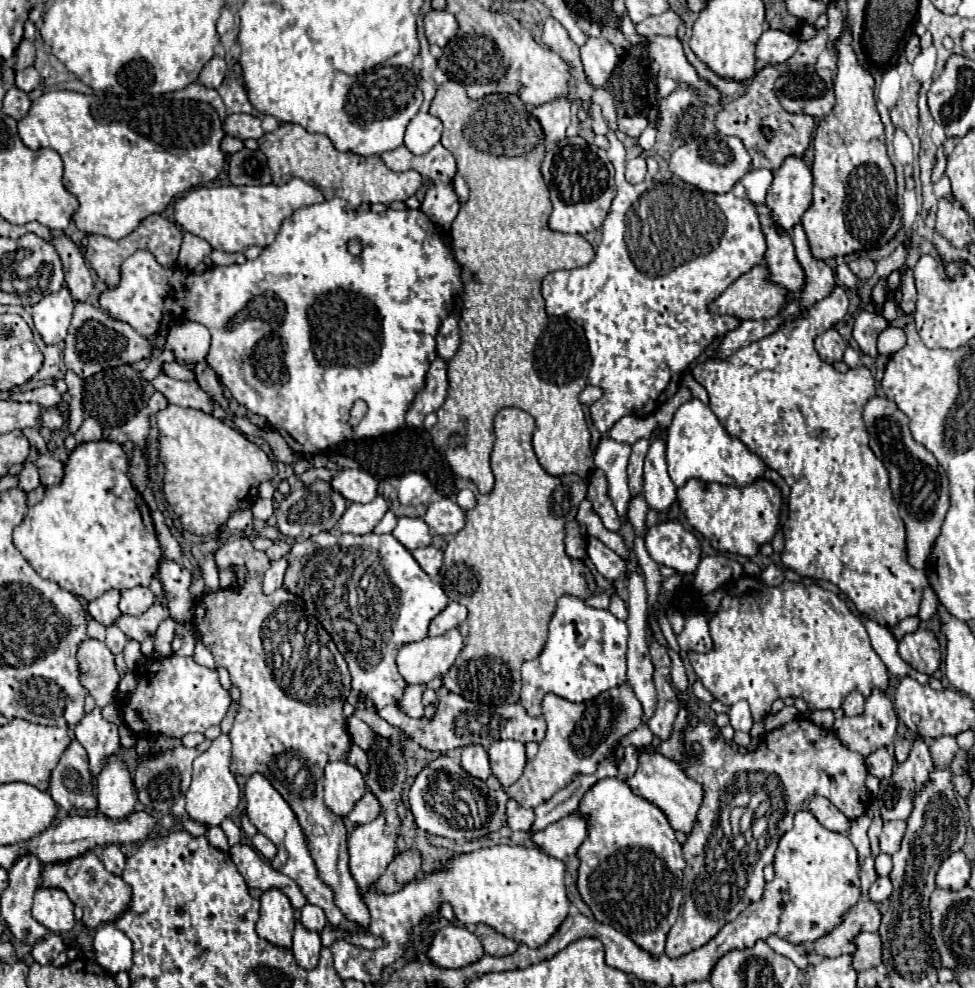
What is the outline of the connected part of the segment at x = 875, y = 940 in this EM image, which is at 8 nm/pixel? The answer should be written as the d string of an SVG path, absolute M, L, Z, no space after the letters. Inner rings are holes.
M858 933L852 943L856 945L856 951L852 953L852 967L856 971L878 967L882 963L882 945L876 933Z

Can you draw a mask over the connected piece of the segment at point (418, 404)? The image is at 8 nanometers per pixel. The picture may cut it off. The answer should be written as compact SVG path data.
M436 357L430 363L430 369L426 373L426 383L424 389L418 391L414 397L408 413L406 413L406 425L408 427L420 427L424 417L432 411L436 411L444 399L446 399L446 389L448 389L448 377L446 377L446 363Z

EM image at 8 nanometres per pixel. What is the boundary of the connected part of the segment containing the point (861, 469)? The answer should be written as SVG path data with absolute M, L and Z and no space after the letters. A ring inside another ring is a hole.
M836 285L824 301L818 301L808 313L802 313L800 319L782 325L776 333L738 349L726 359L698 363L692 369L692 375L708 391L712 411L720 417L720 423L728 433L740 437L748 449L752 449L770 469L778 471L790 485L788 519L782 527L786 537L786 547L782 551L784 567L802 577L816 577L834 583L854 601L862 615L892 629L902 619L918 615L922 589L928 585L928 577L924 571L914 569L908 563L904 521L892 499L888 471L868 447L862 407L876 395L874 377L866 367L840 373L814 349L814 337L834 327L846 311L846 289Z

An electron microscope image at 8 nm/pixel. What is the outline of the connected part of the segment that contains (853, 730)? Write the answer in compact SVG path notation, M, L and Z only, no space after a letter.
M874 689L866 699L866 709L858 717L843 716L836 719L834 733L844 741L844 745L862 755L872 753L878 747L886 747L896 735L896 713L892 701L884 691Z

